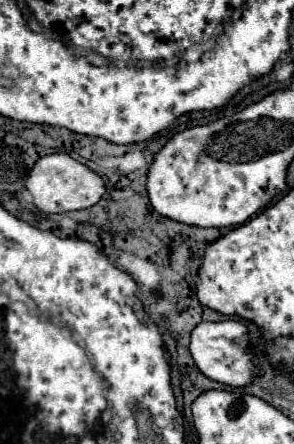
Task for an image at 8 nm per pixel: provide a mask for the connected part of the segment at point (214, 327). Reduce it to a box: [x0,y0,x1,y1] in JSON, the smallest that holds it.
[191,320,255,386]

